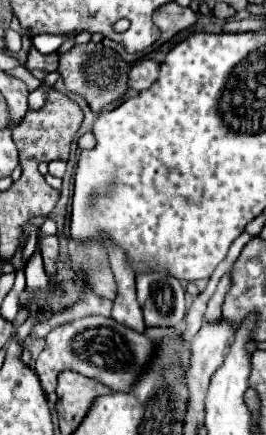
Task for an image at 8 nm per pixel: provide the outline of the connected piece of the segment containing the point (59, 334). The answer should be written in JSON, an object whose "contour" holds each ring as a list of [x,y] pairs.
{"contour":[[[87,315],[83,319],[59,325],[45,339],[47,345],[35,361],[35,371],[45,393],[55,391],[57,373],[65,369],[93,377],[113,391],[129,391],[153,351],[153,341],[147,339],[143,333],[125,329],[115,319],[101,315]]]}

